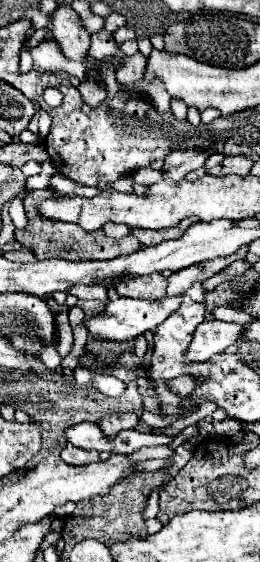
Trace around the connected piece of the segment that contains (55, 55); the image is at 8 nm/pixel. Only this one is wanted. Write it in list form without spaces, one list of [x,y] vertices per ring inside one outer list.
[[[42,42],[38,48],[32,48],[32,58],[34,58],[34,66],[42,72],[66,72],[66,74],[72,74],[80,80],[84,80],[86,76],[86,66],[82,62],[72,62],[68,60],[60,46],[56,42]]]

